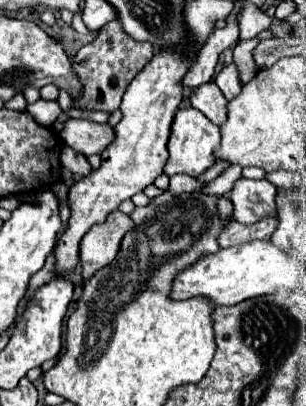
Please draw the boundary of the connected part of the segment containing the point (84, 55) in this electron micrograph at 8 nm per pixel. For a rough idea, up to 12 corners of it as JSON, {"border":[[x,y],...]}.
{"border":[[105,24],[73,70],[85,90],[73,106],[117,110],[153,58],[149,44]]}

